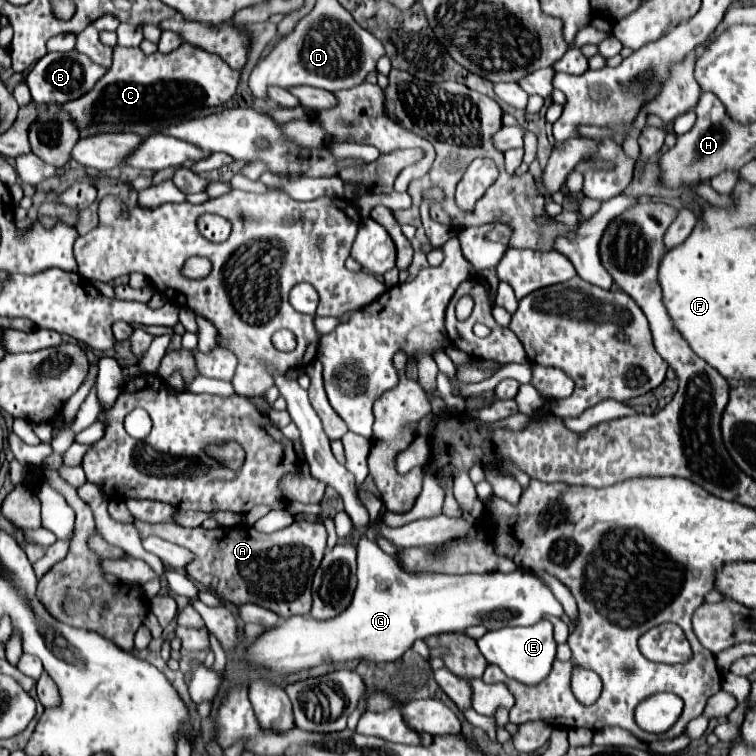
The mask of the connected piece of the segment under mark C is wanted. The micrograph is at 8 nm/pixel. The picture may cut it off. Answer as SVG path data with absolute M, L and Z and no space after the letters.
M186 42L170 54L154 52L150 56L146 56L140 48L114 46L112 66L104 78L100 78L88 94L68 102L62 108L70 112L78 128L92 122L142 122L154 126L154 116L156 124L170 124L190 116L194 110L226 104L236 92L238 78L240 70L232 70L216 54L188 46Z

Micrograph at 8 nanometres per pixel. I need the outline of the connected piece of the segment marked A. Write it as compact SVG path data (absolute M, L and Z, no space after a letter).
M134 520L140 538L158 536L172 544L184 546L196 554L196 560L186 566L186 574L204 584L222 602L236 606L252 602L276 612L280 618L308 614L312 608L312 576L320 566L326 548L326 528L320 522L292 522L290 526L262 534L250 526L234 526L220 530L184 528L180 524L150 524Z

